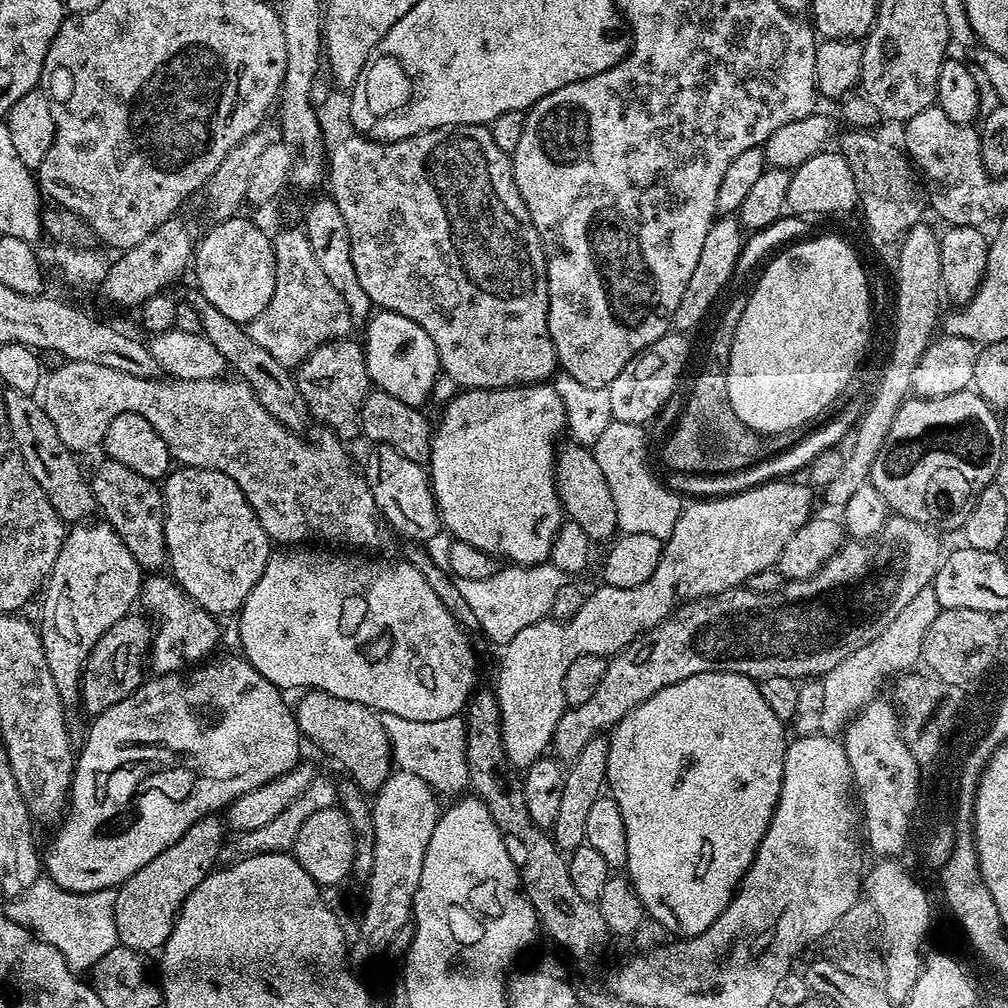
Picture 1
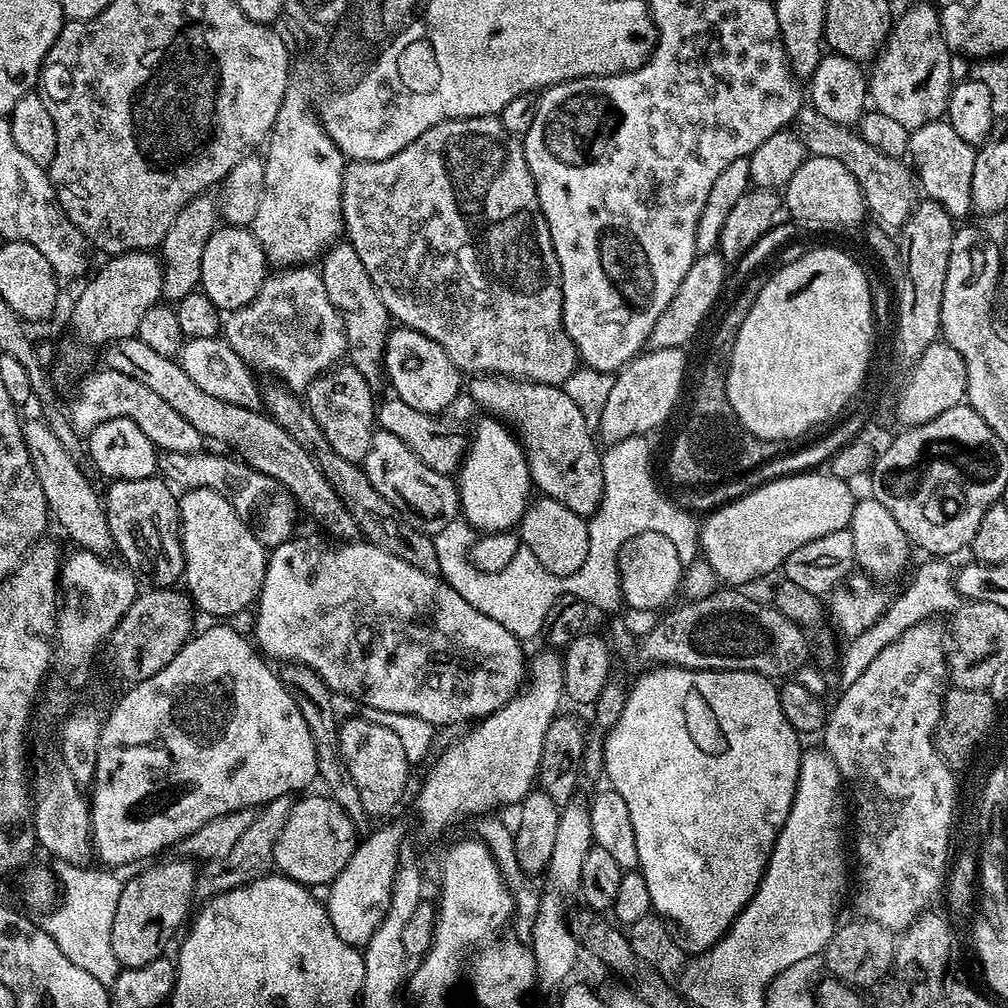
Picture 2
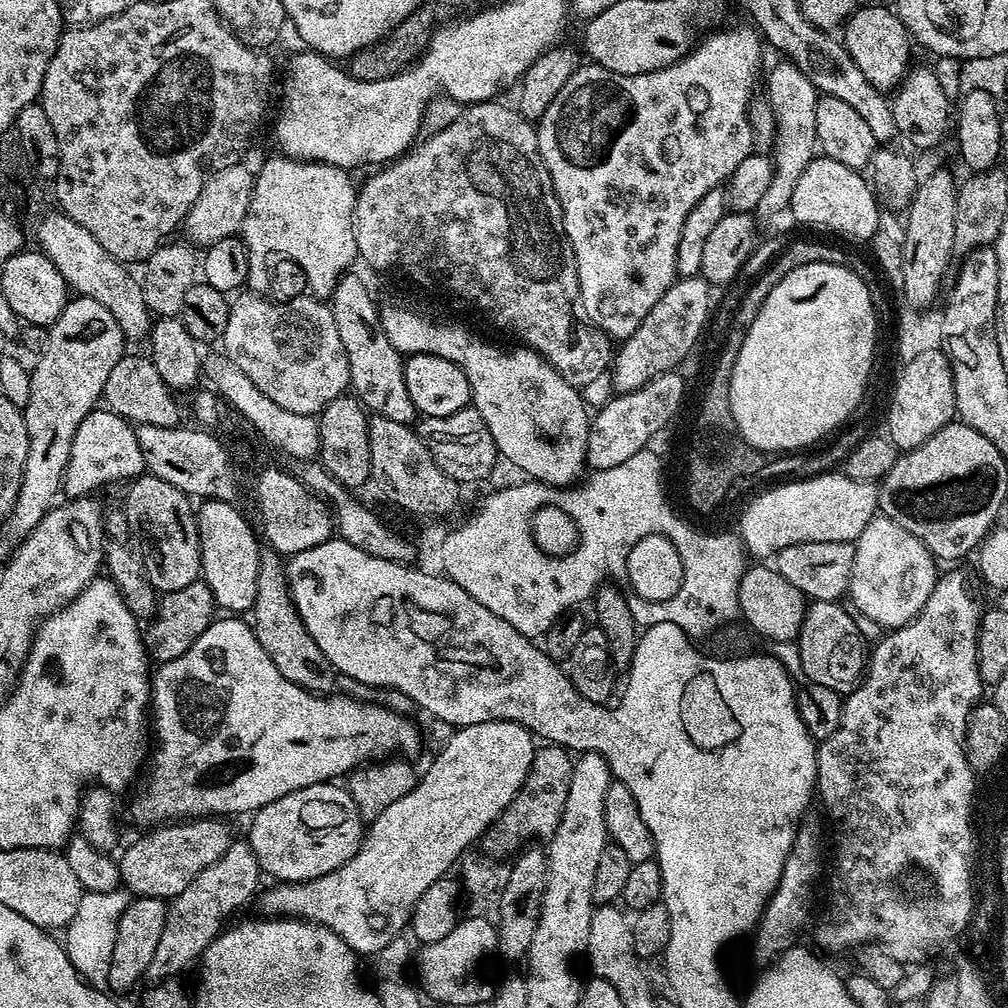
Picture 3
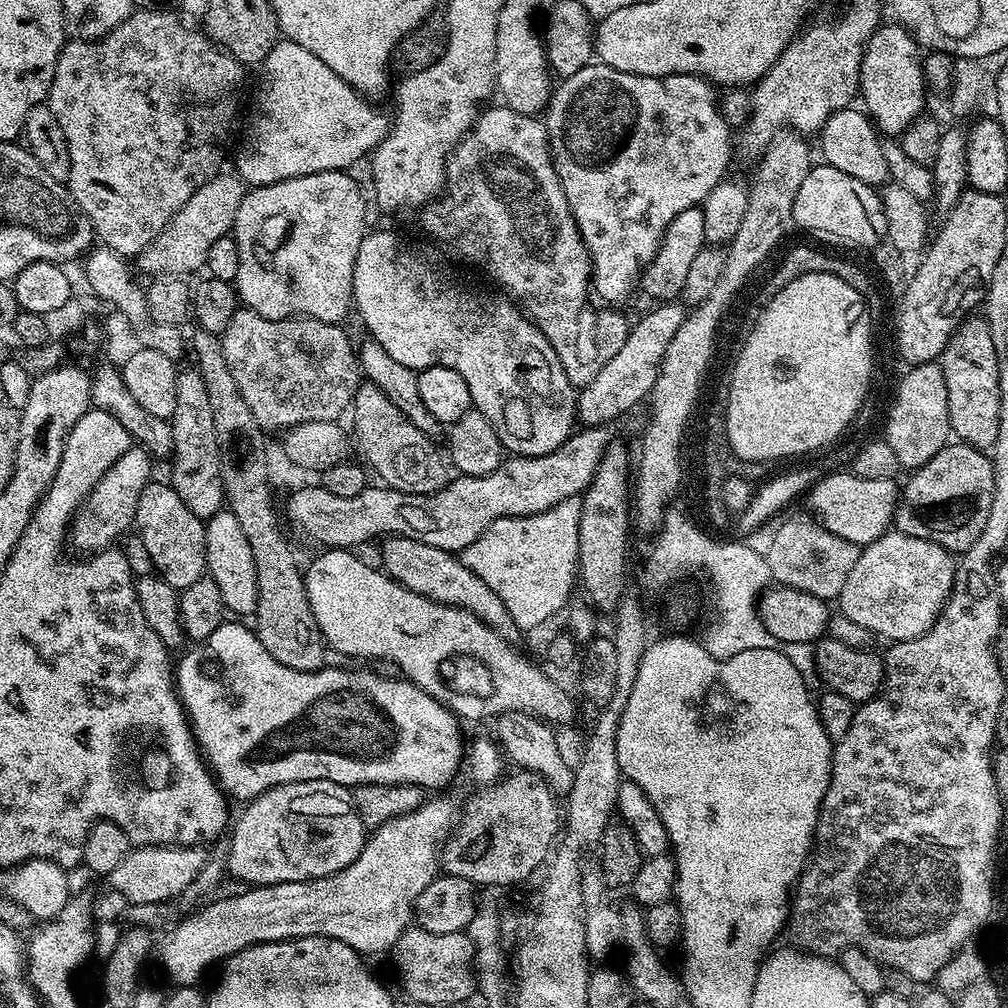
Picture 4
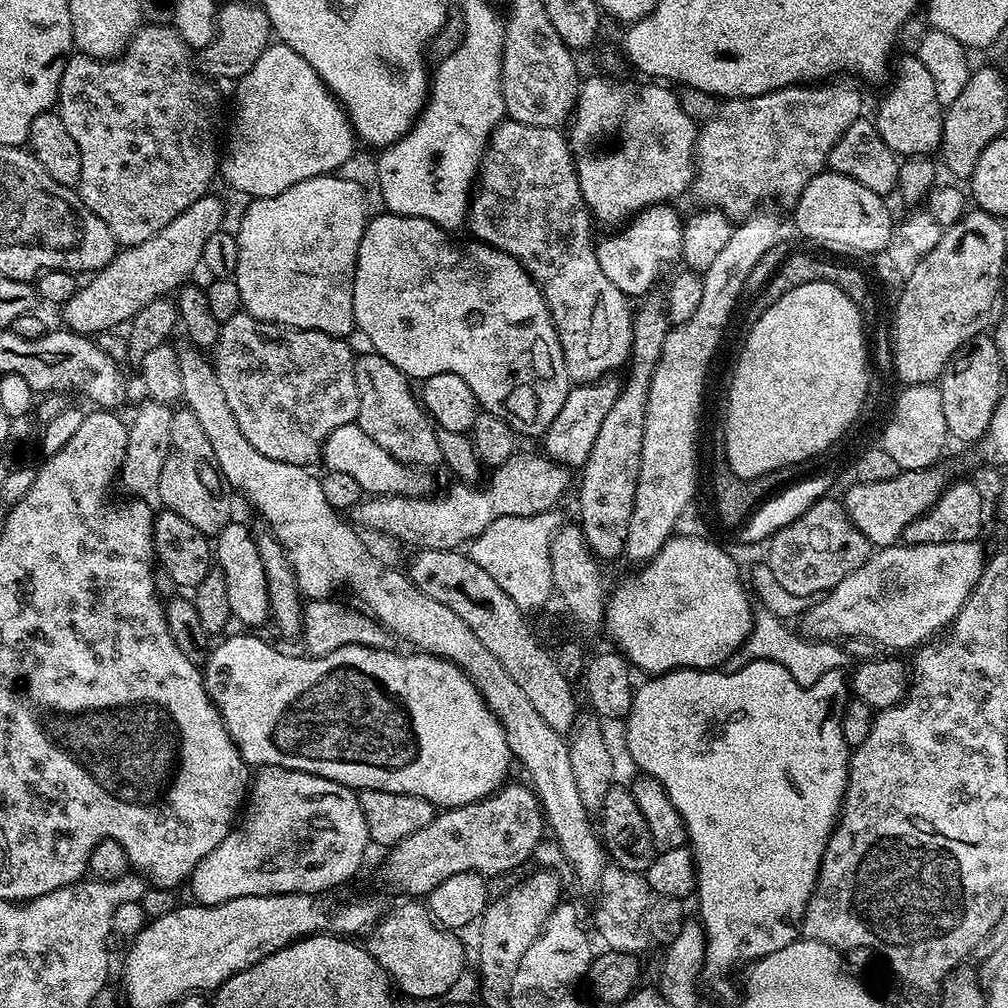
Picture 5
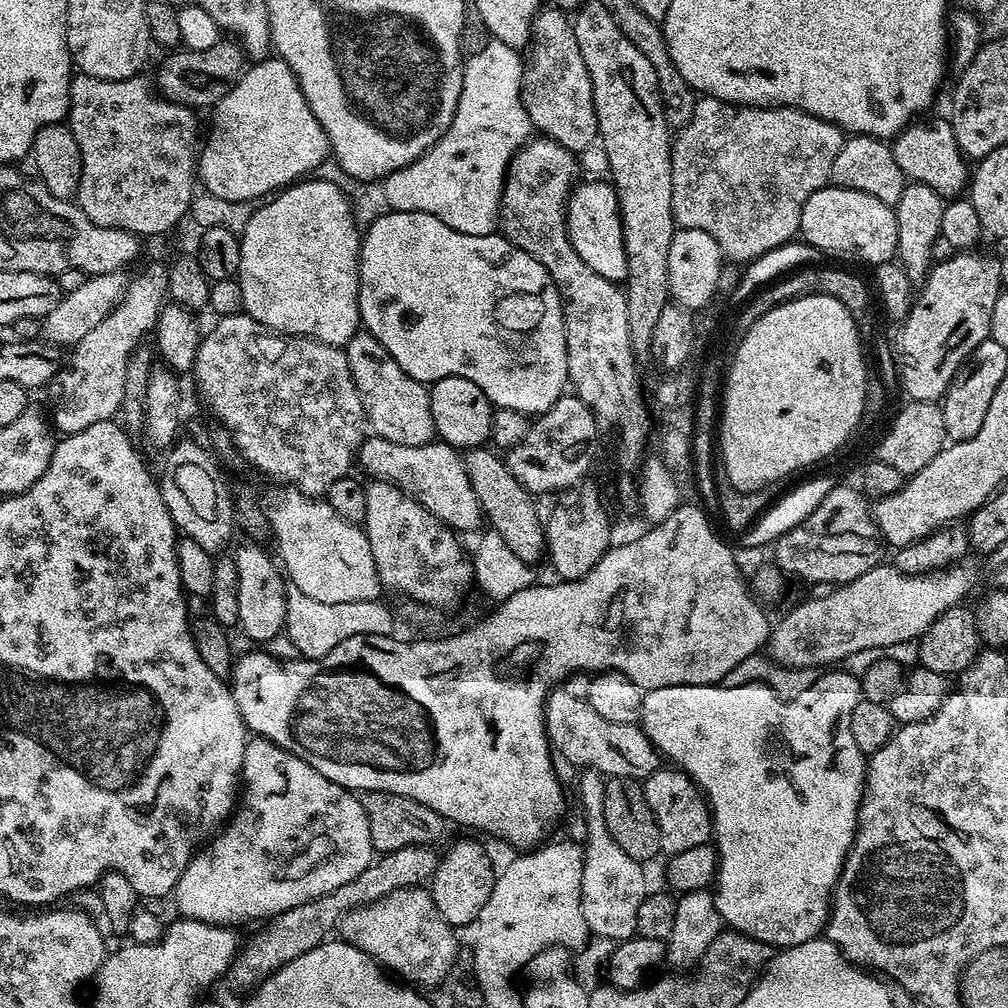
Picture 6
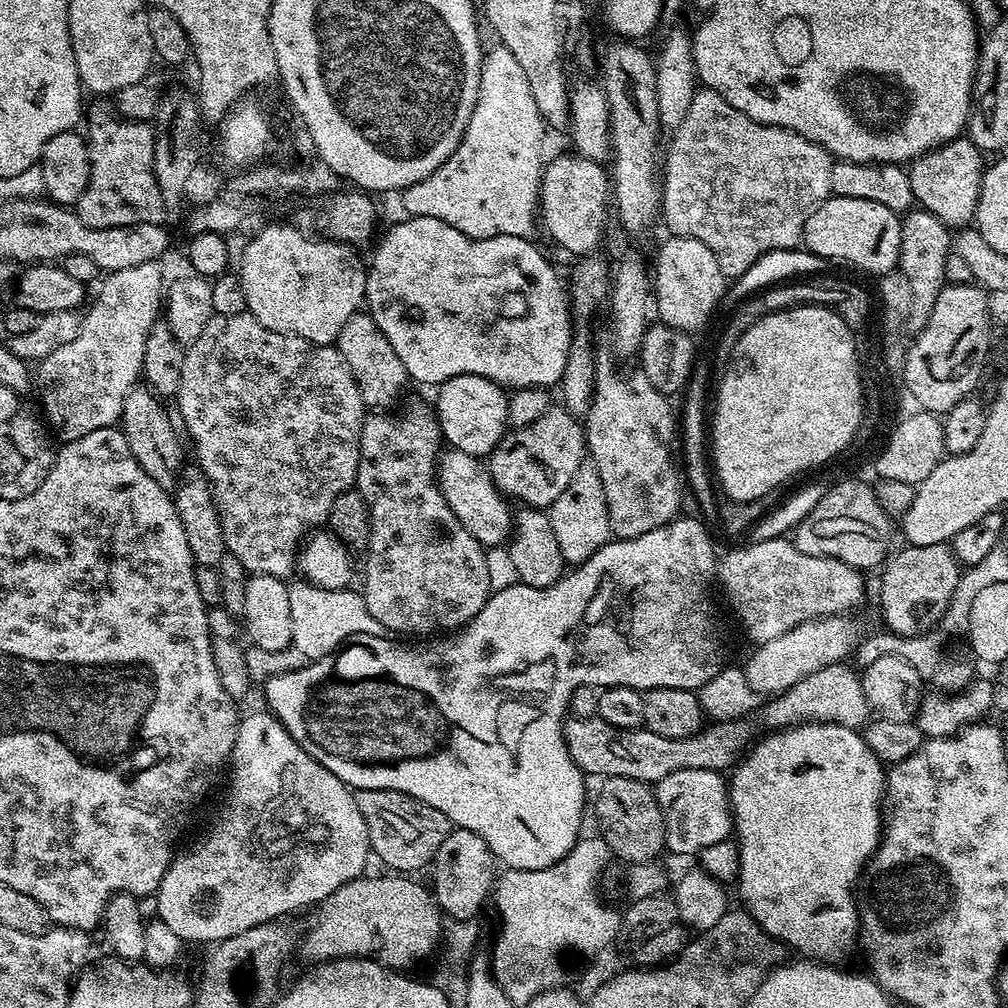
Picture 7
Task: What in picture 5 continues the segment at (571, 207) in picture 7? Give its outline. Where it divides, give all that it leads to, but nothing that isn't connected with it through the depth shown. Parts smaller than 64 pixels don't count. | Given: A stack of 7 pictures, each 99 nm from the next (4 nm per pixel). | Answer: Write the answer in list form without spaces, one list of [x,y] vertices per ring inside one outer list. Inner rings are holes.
[[[671,203],[654,204],[647,214],[633,219],[621,231],[625,231],[621,236],[608,236],[605,240],[595,241],[596,257],[598,266],[602,266],[602,274],[606,274],[606,278],[610,278],[610,282],[614,282],[624,296],[647,297],[656,279],[663,274],[664,267],[681,259],[684,226],[682,216],[672,207]]]

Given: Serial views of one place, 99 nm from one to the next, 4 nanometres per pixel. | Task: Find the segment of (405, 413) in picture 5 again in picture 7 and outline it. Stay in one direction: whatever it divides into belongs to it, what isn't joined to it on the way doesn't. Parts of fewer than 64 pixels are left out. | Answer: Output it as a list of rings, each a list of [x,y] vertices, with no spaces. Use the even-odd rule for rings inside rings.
[[[361,310],[353,314],[350,322],[342,326],[342,334],[338,334],[334,347],[342,354],[346,366],[350,366],[350,374],[358,386],[364,399],[364,407],[368,410],[388,410],[400,396],[400,391],[410,384],[408,371],[402,366],[402,358],[394,354],[394,346],[378,330],[378,322]]]

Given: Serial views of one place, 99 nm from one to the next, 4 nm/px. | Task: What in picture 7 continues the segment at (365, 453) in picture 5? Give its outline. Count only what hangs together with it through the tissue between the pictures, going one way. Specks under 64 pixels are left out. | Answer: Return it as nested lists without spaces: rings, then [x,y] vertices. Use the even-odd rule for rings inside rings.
[[[455,450],[441,451],[438,479],[450,510],[454,510],[454,518],[458,518],[458,522],[462,522],[462,526],[466,526],[468,533],[474,534],[474,538],[478,538],[485,549],[503,545],[511,537],[513,509],[508,509],[509,501],[492,483],[487,463],[481,457]]]

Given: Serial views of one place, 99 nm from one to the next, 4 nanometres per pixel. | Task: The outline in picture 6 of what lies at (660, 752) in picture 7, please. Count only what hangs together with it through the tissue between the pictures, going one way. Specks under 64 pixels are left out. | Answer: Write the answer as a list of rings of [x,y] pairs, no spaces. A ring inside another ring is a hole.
[[[553,690],[544,703],[544,725],[549,745],[557,757],[577,764],[577,769],[591,770],[605,778],[643,781],[662,767],[662,757],[640,724],[606,722],[587,700],[579,700],[562,690]]]

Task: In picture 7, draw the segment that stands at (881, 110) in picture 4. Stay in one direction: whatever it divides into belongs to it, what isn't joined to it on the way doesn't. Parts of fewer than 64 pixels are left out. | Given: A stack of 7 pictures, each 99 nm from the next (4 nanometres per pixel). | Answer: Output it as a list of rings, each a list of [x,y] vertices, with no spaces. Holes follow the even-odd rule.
[[[957,138],[911,161],[907,169],[910,190],[923,211],[934,214],[948,229],[959,230],[973,223],[985,167],[986,156],[980,147],[970,139]]]

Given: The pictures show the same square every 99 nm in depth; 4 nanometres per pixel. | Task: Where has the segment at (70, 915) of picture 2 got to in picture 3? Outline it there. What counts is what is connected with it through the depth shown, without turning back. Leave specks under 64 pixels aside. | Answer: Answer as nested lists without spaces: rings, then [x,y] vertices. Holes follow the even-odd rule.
[[[121,886],[109,892],[84,892],[78,903],[77,913],[67,924],[62,936],[65,952],[77,973],[99,992],[108,992],[110,958],[114,958],[114,938],[118,934],[118,922],[130,903],[130,893]]]

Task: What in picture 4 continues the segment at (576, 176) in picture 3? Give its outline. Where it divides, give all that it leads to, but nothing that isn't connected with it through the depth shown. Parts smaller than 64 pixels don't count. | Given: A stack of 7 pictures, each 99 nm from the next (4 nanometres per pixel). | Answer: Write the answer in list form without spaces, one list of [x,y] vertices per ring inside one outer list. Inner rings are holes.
[[[593,62],[586,65],[582,70],[578,70],[578,74],[561,79],[558,87],[552,93],[551,100],[548,101],[546,123],[548,126],[548,146],[552,149],[552,164],[556,167],[556,173],[562,182],[562,190],[566,194],[566,202],[570,206],[572,217],[576,220],[576,225],[580,231],[580,237],[584,239],[584,245],[588,251],[588,257],[592,260],[591,283],[594,285],[595,295],[597,292],[597,294],[608,303],[608,306],[620,306],[616,304],[622,303],[632,291],[637,291],[640,274],[652,263],[653,260],[656,259],[656,254],[660,250],[660,244],[664,240],[664,232],[670,226],[670,222],[674,222],[674,218],[678,218],[678,214],[682,214],[682,210],[690,210],[691,208],[703,205],[706,194],[710,194],[710,190],[714,190],[714,186],[718,186],[721,180],[729,175],[728,163],[732,160],[732,152],[734,156],[734,132],[726,118],[720,112],[718,93],[716,94],[715,91],[717,92],[717,89],[702,76],[639,76],[638,74],[630,74],[629,72],[623,72],[622,70],[614,70],[610,66],[606,66],[599,62]]]

